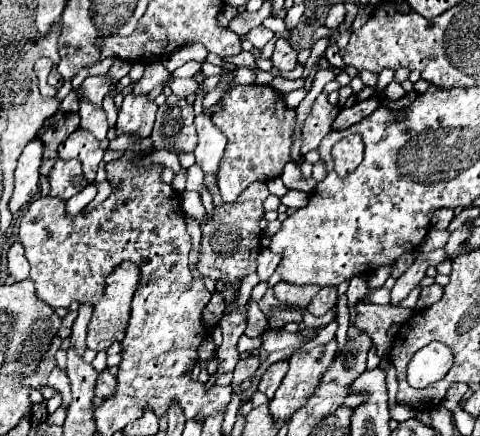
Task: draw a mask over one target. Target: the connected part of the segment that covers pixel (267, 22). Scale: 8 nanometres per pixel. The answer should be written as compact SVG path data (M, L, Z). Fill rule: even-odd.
M271 16L265 19L262 24L273 32L279 33L284 39L289 39L290 32L286 29L284 20Z

